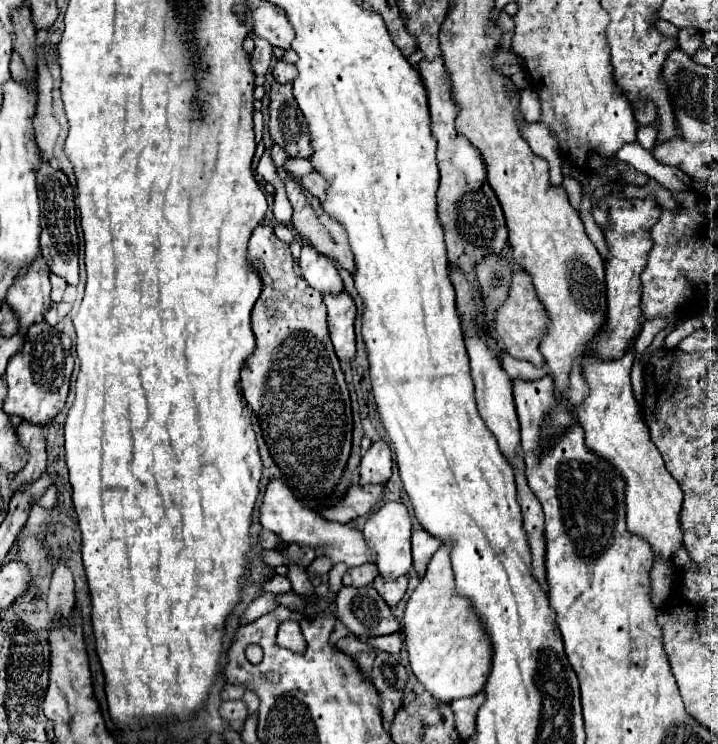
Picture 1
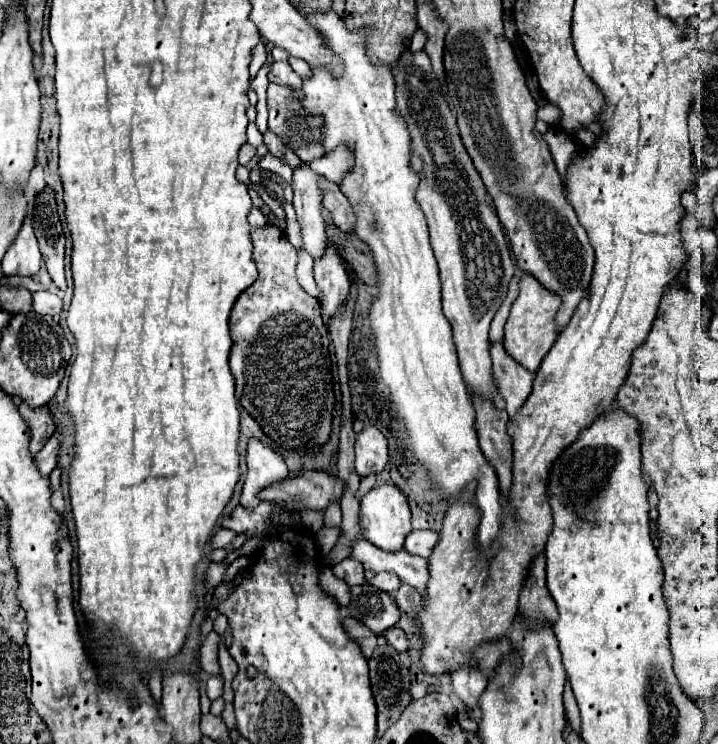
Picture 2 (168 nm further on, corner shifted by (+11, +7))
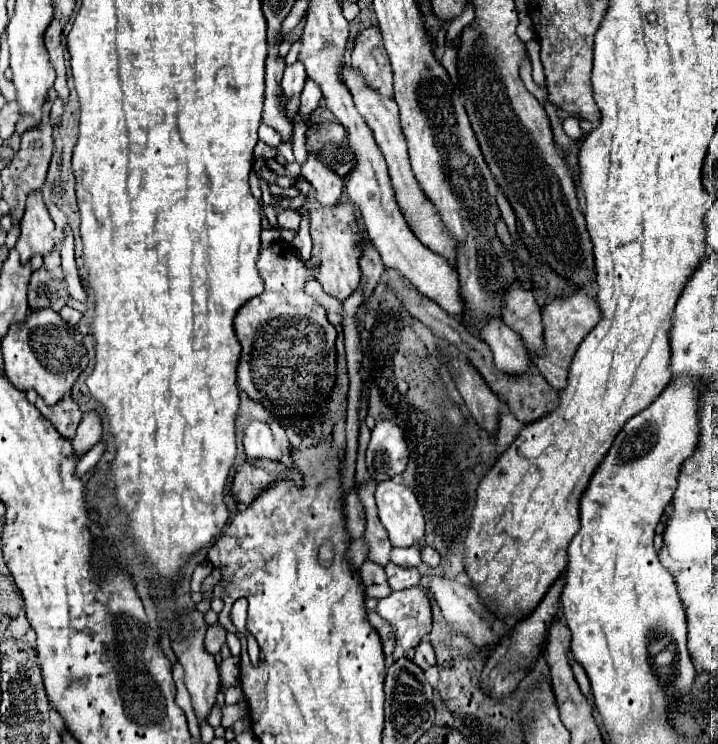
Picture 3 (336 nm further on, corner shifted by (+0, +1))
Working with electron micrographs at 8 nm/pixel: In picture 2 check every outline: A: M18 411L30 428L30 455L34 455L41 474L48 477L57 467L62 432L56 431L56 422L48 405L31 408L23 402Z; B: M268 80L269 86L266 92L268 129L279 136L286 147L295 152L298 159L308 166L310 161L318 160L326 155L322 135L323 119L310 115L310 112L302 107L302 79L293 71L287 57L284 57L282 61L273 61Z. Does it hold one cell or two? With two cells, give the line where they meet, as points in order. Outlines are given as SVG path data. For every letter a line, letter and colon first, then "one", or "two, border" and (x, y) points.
A: two, border (56, 431), (44, 444), (33, 454)
B: two, border (269, 83), (283, 84), (300, 92)

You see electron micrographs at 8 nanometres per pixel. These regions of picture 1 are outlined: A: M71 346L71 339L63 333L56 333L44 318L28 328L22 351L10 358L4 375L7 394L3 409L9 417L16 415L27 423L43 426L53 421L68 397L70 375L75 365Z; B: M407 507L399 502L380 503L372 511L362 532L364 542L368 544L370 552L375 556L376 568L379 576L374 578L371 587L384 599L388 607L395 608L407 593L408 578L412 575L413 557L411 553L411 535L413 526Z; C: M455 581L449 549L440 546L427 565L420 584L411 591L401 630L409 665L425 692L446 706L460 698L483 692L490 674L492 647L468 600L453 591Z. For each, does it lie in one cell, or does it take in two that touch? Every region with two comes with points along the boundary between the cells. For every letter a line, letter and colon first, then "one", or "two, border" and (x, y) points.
A: one
B: two, border (378, 576), (383, 579), (394, 579), (402, 575), (408, 576)
C: one

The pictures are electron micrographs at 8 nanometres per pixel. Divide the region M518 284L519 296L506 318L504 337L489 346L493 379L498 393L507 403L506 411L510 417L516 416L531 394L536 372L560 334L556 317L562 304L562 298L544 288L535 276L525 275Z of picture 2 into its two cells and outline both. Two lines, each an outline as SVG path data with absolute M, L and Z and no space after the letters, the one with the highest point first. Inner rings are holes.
M525 275L519 281L519 296L512 303L509 311L509 318L506 318L504 325L504 347L509 356L512 356L517 363L533 373L541 367L545 355L555 344L558 334L556 326L557 313L562 304L562 298L544 288L535 276Z
M504 341L490 343L489 353L492 362L492 374L496 388L506 404L510 417L516 416L521 405L532 392L536 373L527 370L507 354Z

